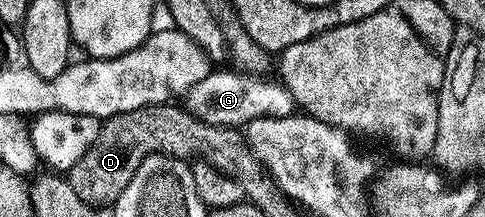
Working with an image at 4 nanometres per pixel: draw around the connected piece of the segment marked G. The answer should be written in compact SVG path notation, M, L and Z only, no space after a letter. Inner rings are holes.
M222 69L212 71L200 83L191 86L184 94L184 108L196 119L209 125L245 127L257 117L289 117L295 112L294 96L280 83L260 81L246 73L229 73Z

